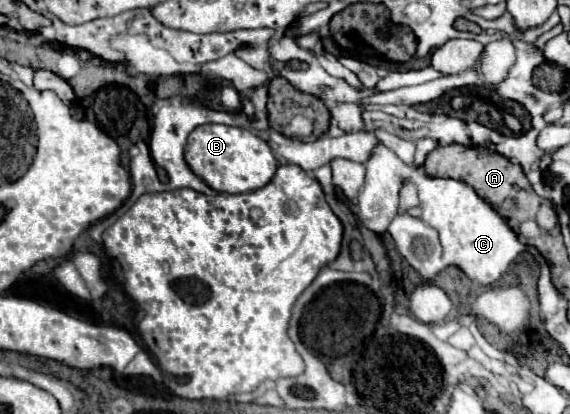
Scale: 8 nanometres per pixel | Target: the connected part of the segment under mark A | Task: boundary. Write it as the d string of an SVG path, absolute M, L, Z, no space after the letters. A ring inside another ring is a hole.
M447 145L437 147L431 151L425 159L425 171L429 177L453 177L459 181L465 181L469 187L477 191L497 213L501 213L511 229L519 229L519 225L527 219L535 219L535 213L539 209L539 197L531 189L531 183L527 181L523 169L509 159L483 149L483 147L463 147L463 145ZM513 199L519 199L519 207L513 207Z

